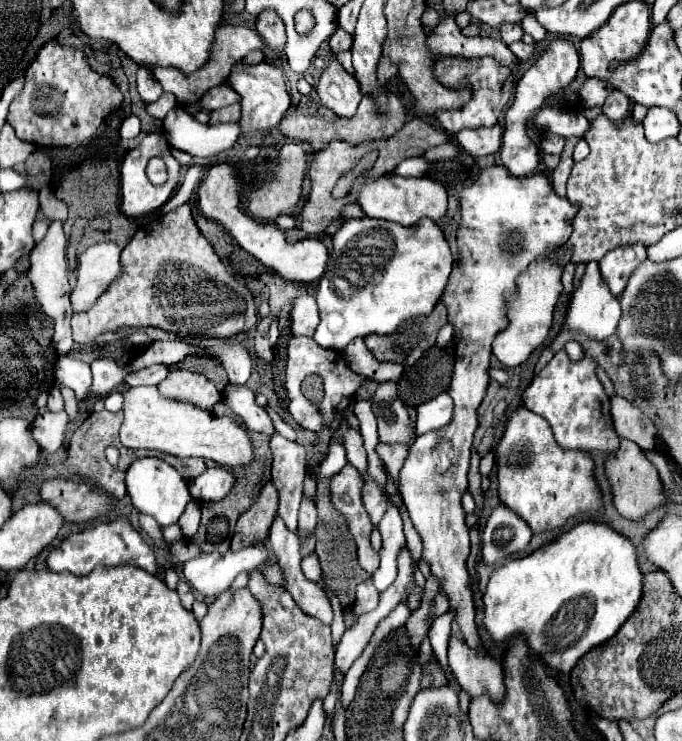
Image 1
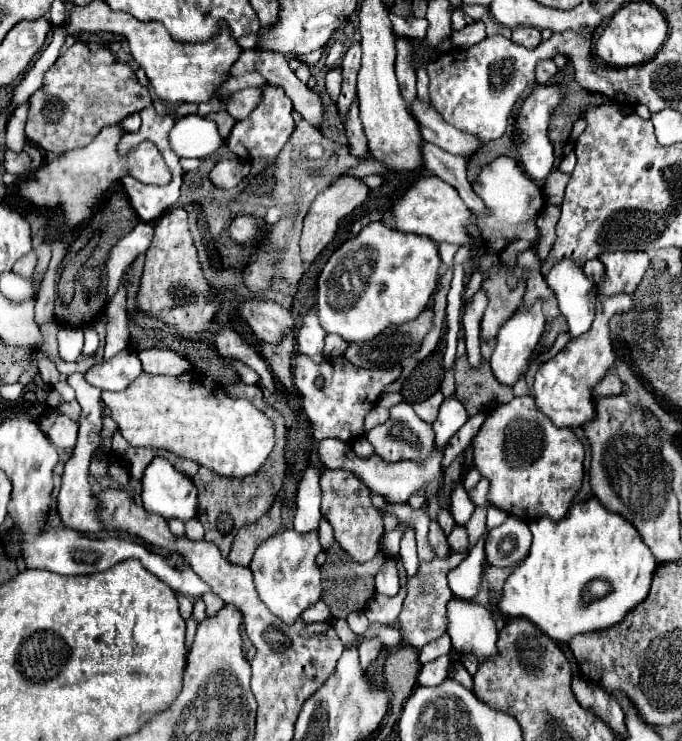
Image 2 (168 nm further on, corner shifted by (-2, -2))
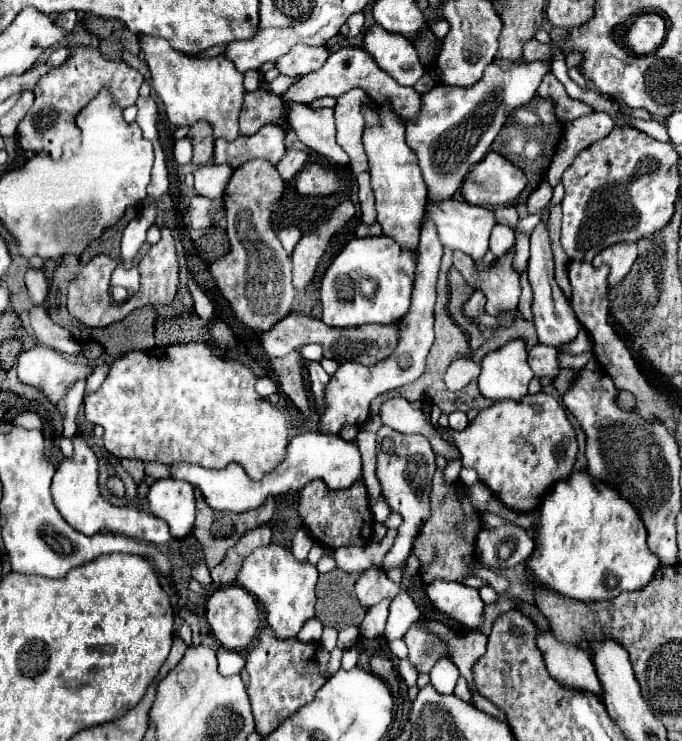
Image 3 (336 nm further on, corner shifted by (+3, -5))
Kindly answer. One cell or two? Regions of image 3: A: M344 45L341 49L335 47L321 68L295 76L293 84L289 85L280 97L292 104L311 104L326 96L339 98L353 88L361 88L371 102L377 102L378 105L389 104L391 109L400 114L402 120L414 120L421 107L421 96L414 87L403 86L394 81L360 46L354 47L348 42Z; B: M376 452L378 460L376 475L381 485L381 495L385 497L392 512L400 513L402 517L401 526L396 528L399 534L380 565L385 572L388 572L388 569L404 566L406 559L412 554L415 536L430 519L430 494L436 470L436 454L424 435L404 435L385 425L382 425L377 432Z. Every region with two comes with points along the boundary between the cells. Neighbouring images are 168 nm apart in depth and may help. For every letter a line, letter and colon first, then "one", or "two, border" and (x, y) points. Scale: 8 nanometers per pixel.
A: one
B: one

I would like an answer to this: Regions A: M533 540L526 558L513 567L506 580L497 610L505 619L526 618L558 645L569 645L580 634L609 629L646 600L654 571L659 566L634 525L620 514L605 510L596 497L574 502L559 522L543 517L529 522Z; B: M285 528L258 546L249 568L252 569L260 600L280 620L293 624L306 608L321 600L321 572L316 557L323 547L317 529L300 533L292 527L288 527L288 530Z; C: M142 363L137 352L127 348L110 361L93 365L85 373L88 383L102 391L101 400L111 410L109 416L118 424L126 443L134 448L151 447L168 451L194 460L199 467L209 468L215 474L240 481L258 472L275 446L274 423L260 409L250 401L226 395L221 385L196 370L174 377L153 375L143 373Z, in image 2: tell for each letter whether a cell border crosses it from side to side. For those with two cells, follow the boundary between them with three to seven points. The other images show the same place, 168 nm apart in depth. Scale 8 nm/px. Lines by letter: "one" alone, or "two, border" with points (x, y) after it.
A: one
B: one
C: two, border (143, 373), (123, 390), (102, 391)

